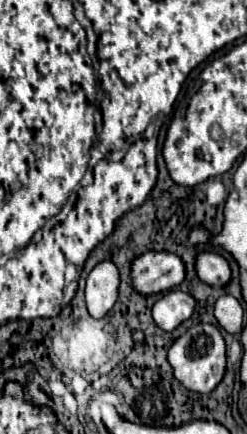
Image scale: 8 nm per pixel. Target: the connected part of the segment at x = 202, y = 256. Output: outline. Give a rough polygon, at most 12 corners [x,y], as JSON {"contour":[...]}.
{"contour":[[213,251],[197,253],[195,271],[203,283],[223,287],[229,263]]}

